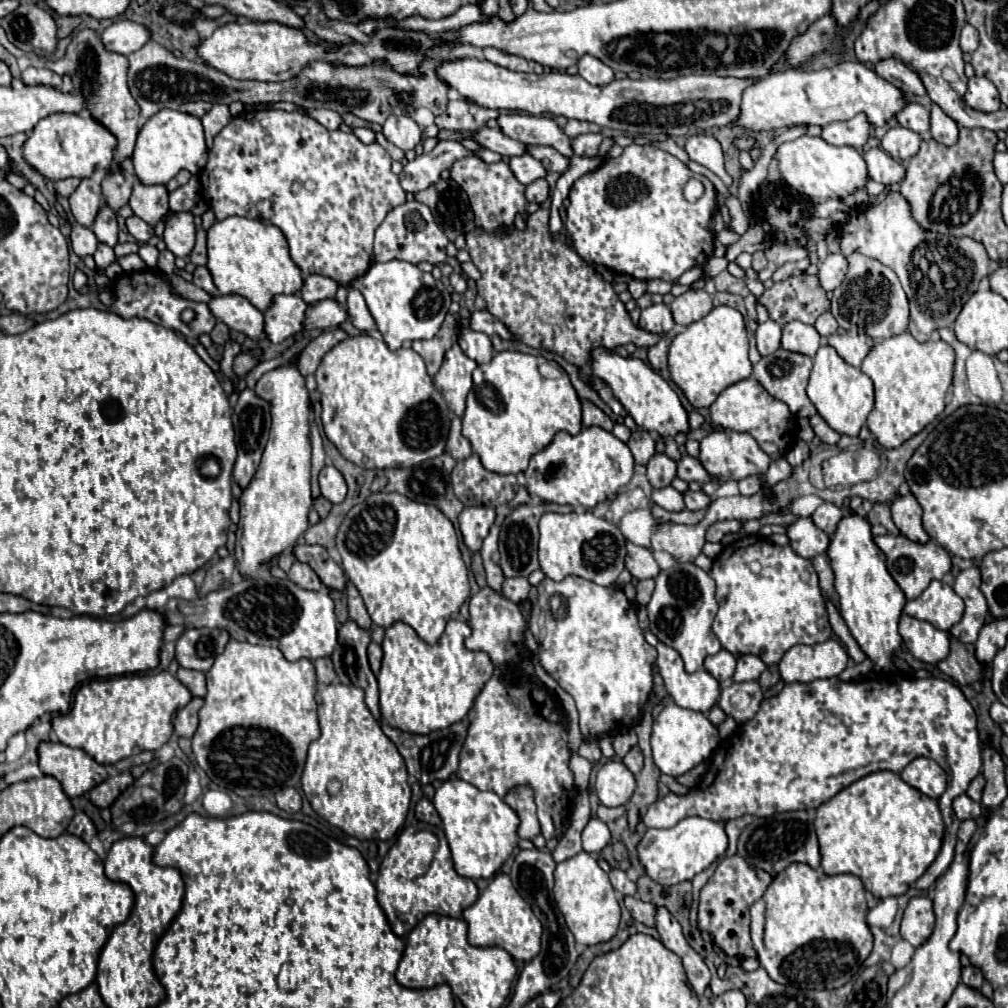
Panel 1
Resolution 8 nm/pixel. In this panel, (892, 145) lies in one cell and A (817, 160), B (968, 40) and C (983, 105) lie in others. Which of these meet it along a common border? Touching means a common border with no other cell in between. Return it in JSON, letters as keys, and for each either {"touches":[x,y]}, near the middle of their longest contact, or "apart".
{"A":"apart","B":"apart","C":"apart"}

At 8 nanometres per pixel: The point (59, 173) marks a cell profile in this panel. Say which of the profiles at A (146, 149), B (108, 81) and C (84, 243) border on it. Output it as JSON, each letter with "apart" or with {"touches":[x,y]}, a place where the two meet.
{"A":"apart","B":{"touches":[108,131]},"C":"apart"}

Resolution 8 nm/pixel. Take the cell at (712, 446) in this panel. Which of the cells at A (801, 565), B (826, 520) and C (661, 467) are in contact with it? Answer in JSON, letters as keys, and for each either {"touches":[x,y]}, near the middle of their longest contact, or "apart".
{"A":"apart","B":"apart","C":"apart"}

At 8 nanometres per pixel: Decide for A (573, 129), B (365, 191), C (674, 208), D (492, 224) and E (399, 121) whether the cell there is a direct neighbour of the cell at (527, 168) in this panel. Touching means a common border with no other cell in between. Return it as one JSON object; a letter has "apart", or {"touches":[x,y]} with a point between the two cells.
{"A":"apart","B":"apart","C":"apart","D":{"touches":[514,175]},"E":"apart"}

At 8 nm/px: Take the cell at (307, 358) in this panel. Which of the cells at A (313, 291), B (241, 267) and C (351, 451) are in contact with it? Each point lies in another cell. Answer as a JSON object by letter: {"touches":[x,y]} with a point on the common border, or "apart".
{"A":"apart","B":"apart","C":{"touches":[326,353]}}

